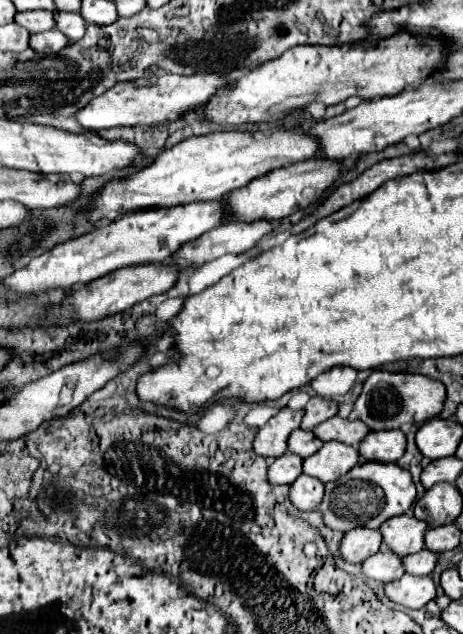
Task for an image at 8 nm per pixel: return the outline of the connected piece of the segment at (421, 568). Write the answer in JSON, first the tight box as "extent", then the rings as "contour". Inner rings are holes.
{"extent":[402,549,438,575],"contour":[[[422,549],[418,553],[402,557],[404,569],[410,575],[430,575],[434,571],[434,567],[436,567],[436,561],[438,561],[438,555],[428,551],[428,549]]]}

